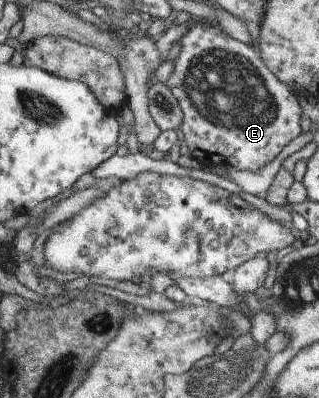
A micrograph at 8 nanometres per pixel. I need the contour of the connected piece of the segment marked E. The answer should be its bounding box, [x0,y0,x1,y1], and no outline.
[167,19,302,172]

